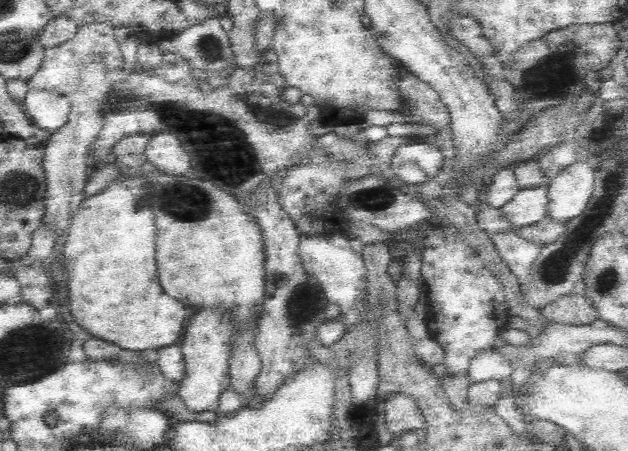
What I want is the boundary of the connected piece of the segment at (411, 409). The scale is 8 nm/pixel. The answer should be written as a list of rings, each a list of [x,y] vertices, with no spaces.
[[[394,394],[393,398],[394,405],[390,405],[388,419],[386,419],[390,434],[422,433],[426,428],[426,423],[415,400],[402,394]]]

